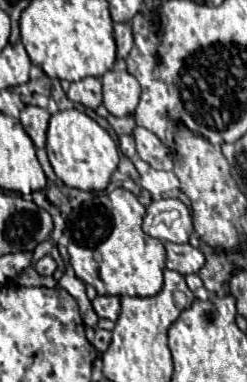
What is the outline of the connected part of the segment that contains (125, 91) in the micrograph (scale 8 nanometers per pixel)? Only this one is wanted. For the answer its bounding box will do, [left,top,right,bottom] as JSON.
[103,69,139,117]

